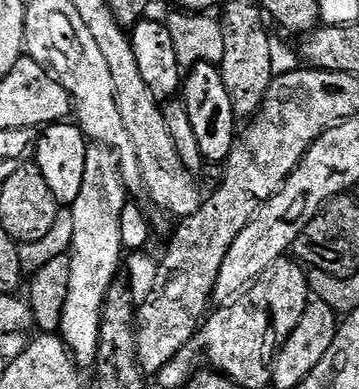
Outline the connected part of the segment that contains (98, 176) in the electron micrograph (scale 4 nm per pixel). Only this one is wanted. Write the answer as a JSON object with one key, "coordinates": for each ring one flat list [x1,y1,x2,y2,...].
{"coordinates":[[103,144,87,147,84,162,84,182,80,194,70,208,73,234,69,248,70,273,68,274,68,298,62,311,60,335,70,355,79,365,93,365,98,355,100,338,100,314,108,290,116,283,118,263,123,263,124,249,120,238,120,218,128,203,128,189,122,180,118,165,118,153]]}

